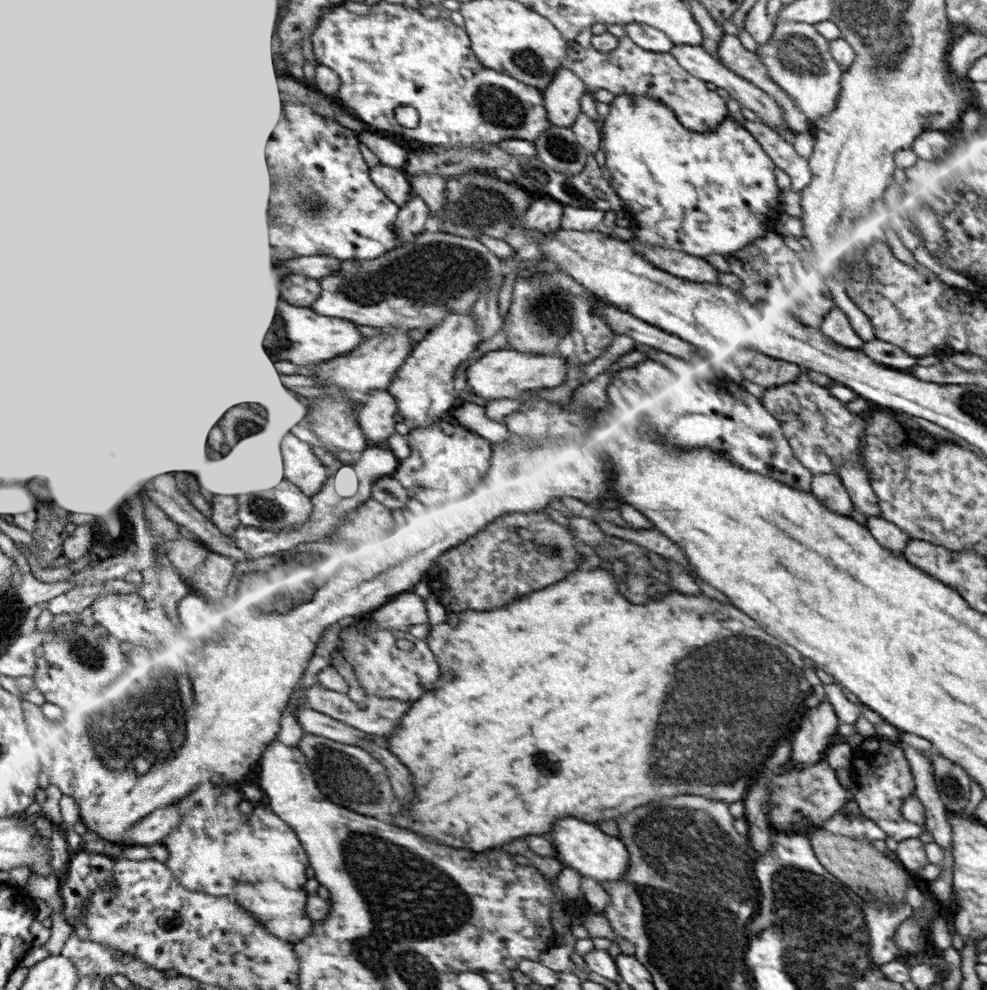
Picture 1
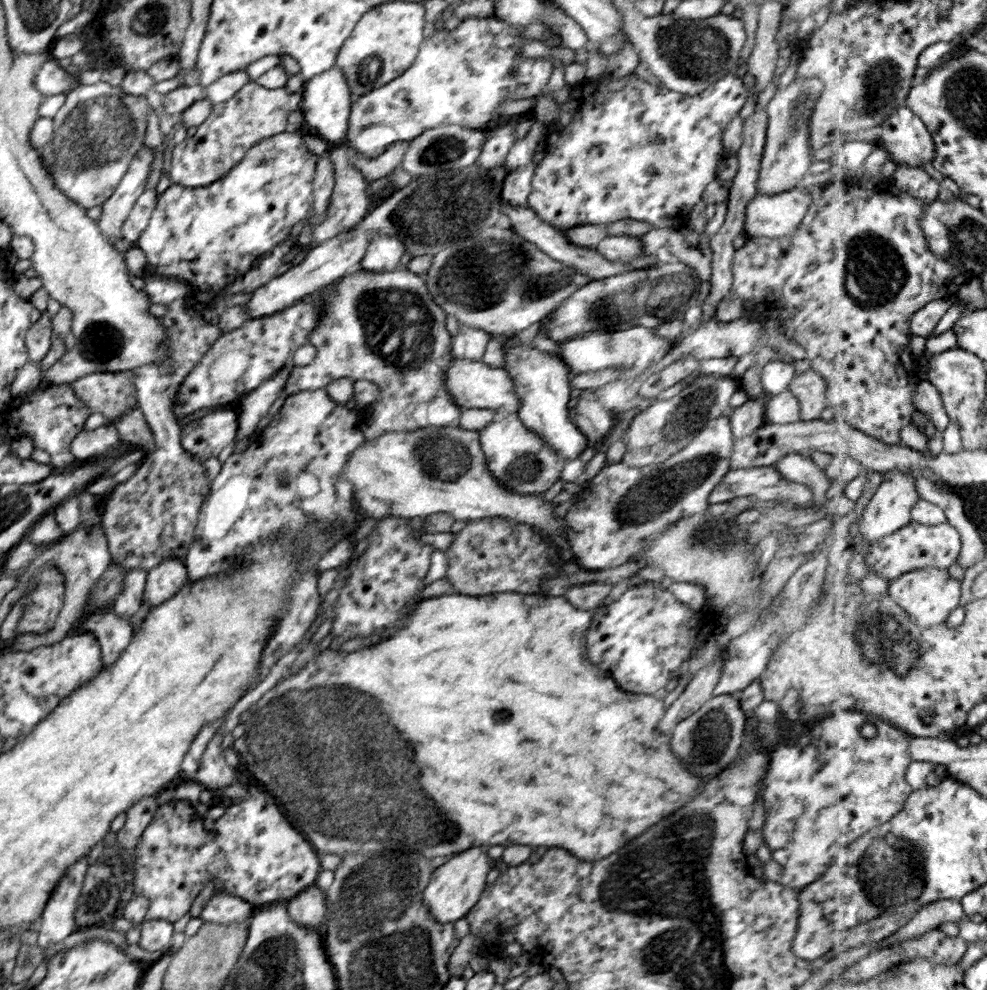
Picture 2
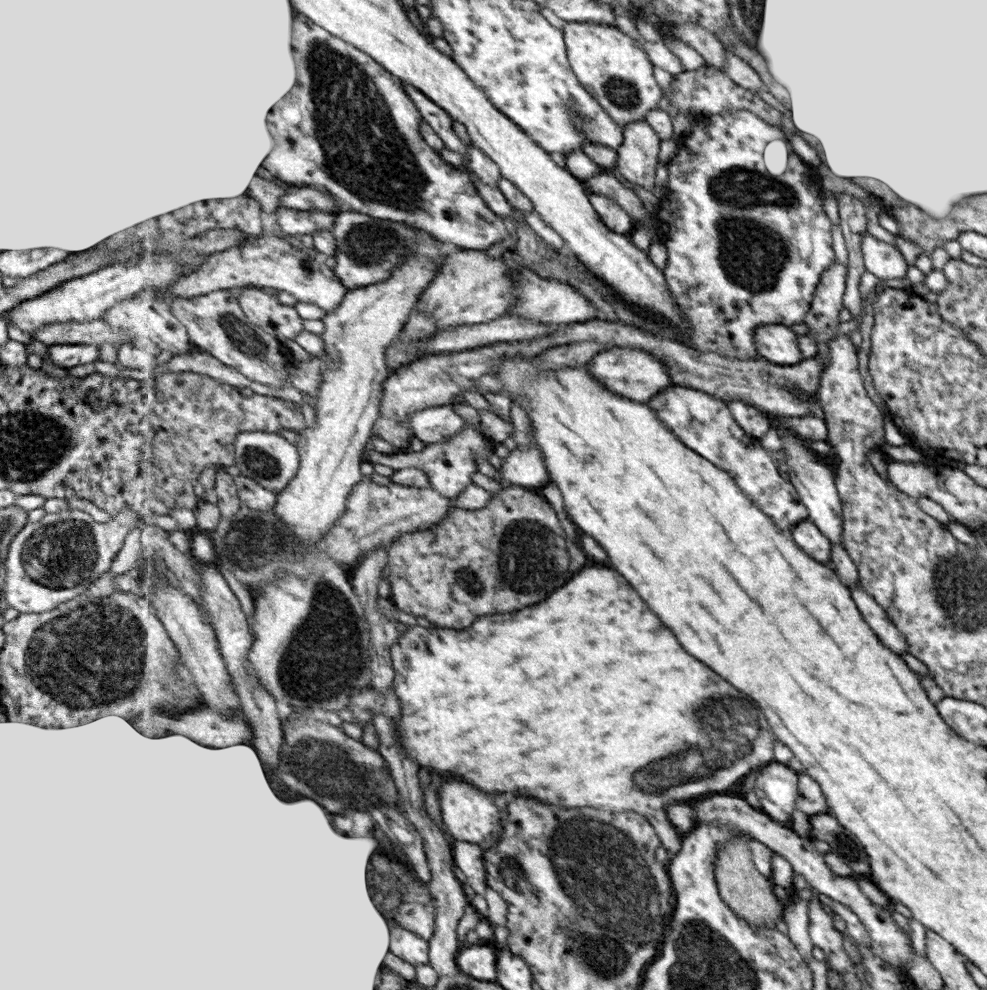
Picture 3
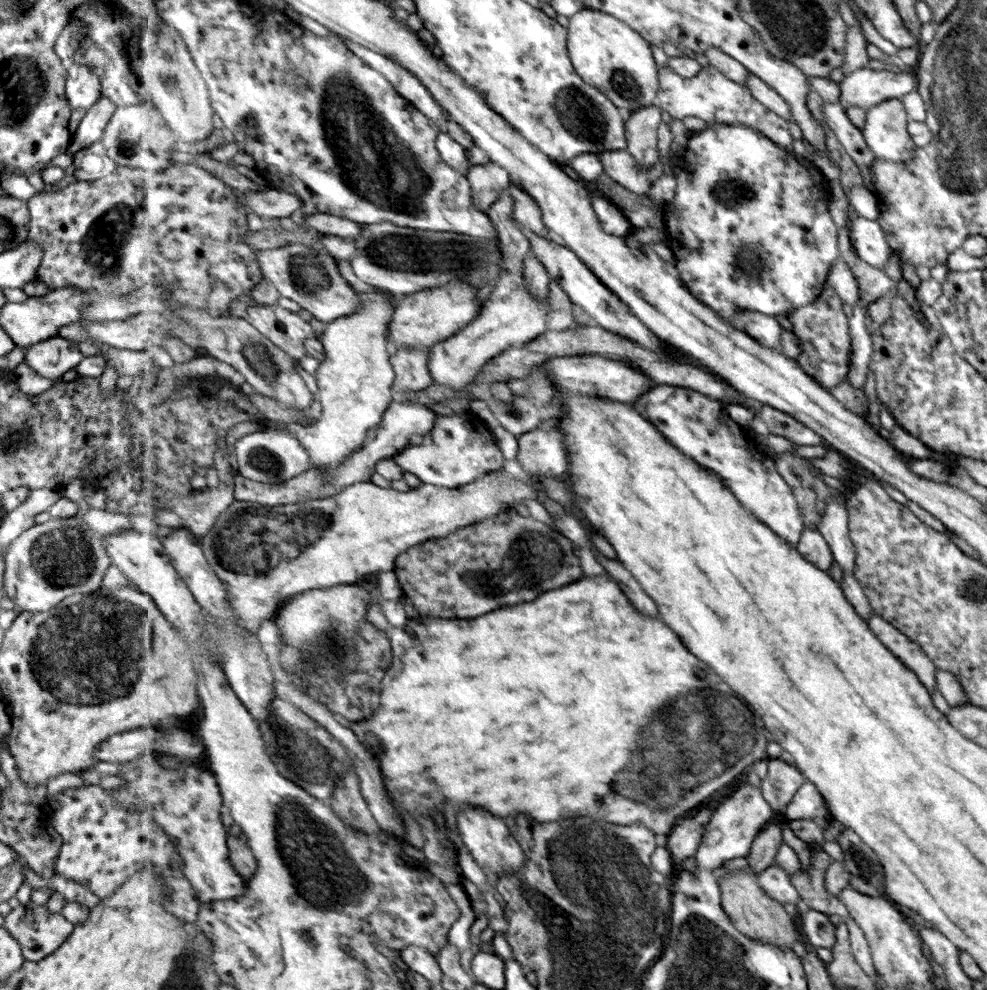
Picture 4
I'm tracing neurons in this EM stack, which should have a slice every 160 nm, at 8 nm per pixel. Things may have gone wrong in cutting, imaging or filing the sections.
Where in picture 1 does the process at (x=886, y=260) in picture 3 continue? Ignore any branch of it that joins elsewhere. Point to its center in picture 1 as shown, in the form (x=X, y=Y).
(x=785, y=158)

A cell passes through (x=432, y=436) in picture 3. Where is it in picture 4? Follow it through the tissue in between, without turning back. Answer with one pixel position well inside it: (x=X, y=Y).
(x=401, y=422)

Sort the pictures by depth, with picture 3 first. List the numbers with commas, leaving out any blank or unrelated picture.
3, 4, 1, 2

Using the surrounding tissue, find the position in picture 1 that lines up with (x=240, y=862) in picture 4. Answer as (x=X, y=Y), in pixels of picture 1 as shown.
(x=326, y=903)

